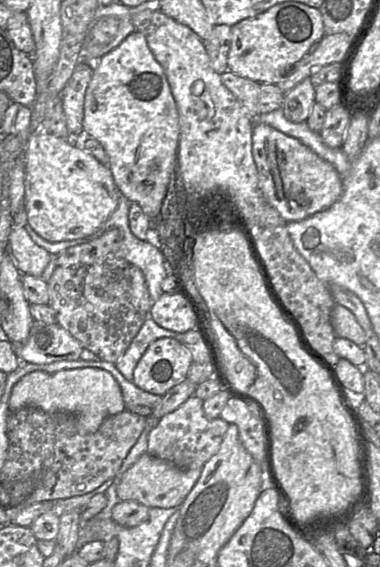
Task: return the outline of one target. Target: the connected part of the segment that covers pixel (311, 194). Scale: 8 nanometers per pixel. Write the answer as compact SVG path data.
M267 124L253 125L252 154L265 202L274 207L286 223L300 221L328 209L342 194L342 179L331 163L298 139Z

